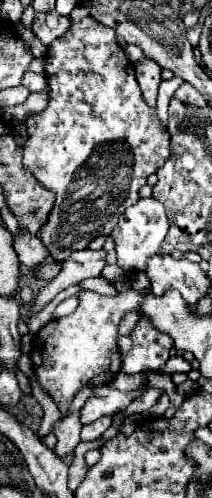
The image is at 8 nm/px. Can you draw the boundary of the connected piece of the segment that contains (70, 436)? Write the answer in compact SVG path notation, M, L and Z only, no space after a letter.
M74 412L74 414L70 414L70 416L62 418L62 420L58 420L52 426L52 432L58 438L56 448L54 448L56 456L62 458L62 456L74 452L74 448L80 442L80 428L82 428L82 424L80 424L80 414L78 412Z

